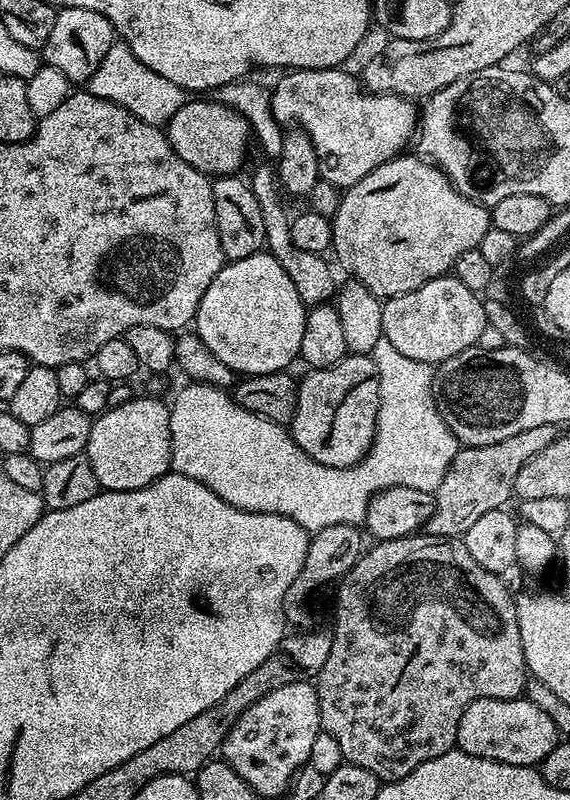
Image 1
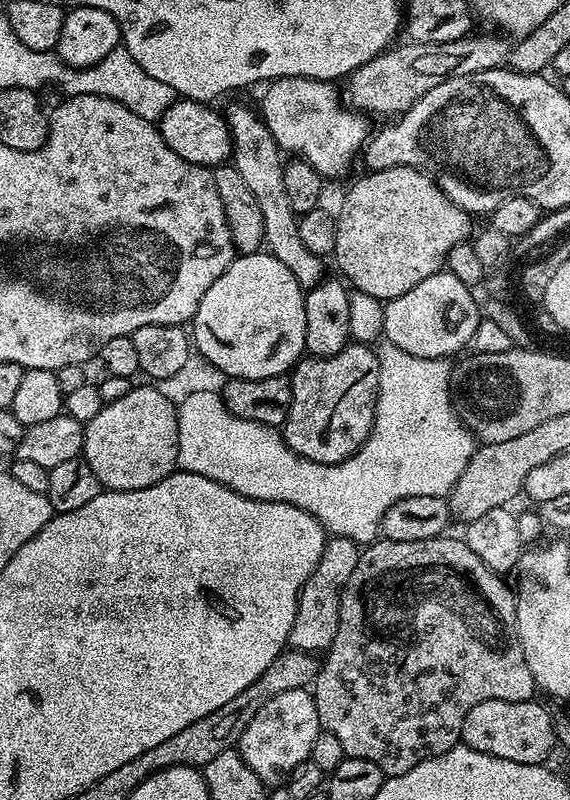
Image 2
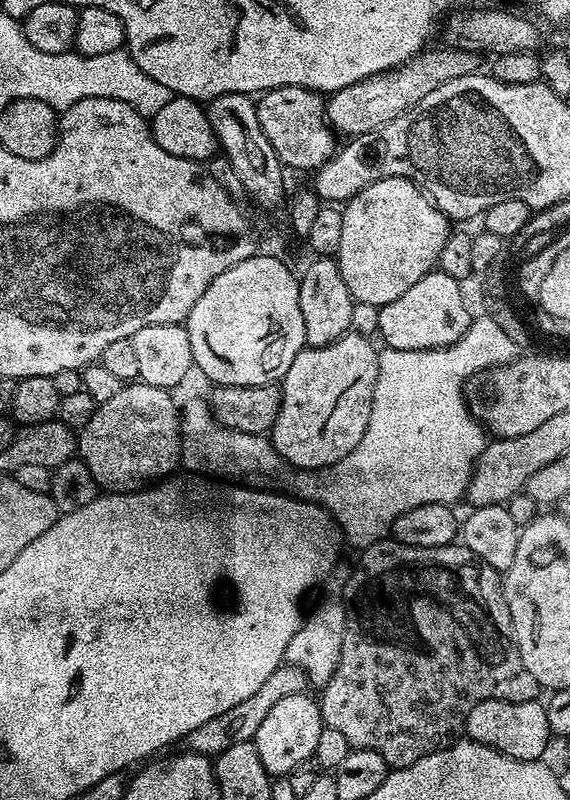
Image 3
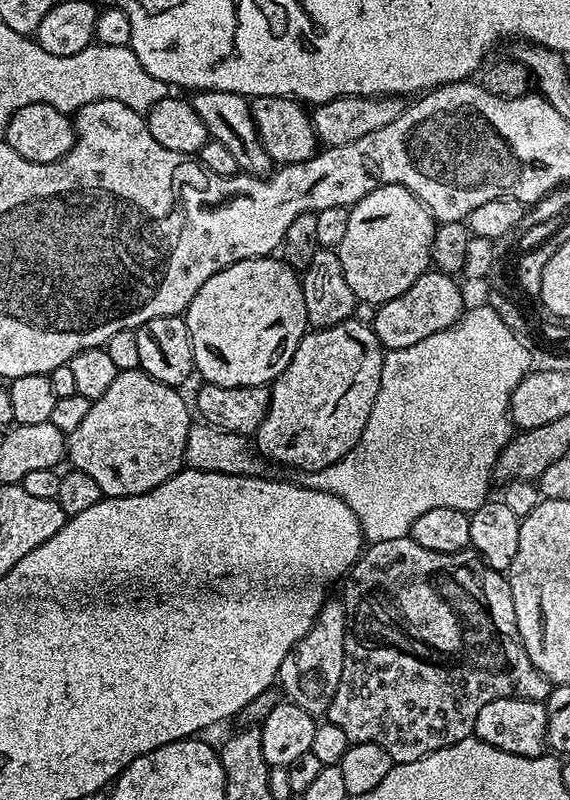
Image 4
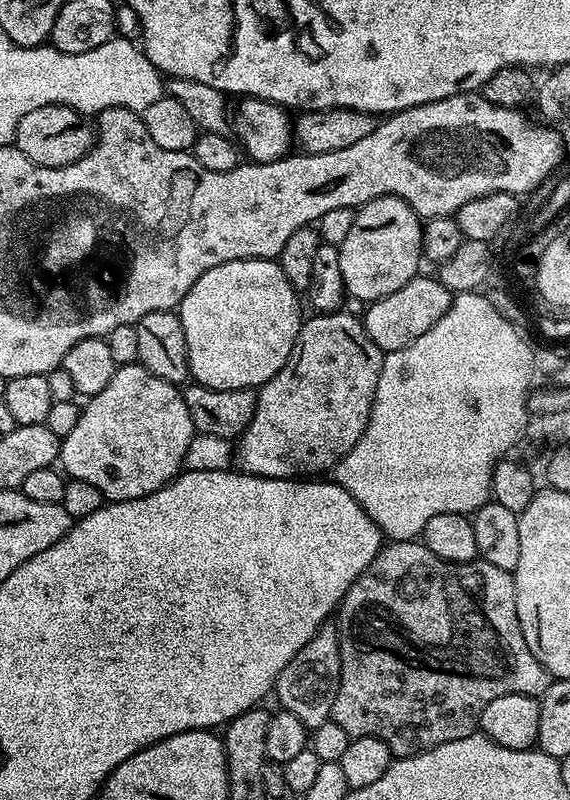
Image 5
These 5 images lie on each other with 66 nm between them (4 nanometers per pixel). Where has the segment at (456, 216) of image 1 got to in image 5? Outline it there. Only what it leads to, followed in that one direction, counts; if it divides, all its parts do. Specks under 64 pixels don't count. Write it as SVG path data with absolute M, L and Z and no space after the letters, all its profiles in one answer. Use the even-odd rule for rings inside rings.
M379 196L369 204L360 205L354 218L354 226L350 226L350 234L346 234L338 247L338 266L342 270L345 293L363 302L381 300L386 294L394 294L394 290L402 290L402 286L406 286L406 282L413 280L421 271L424 251L421 217L408 205L408 201L399 200L397 196Z

